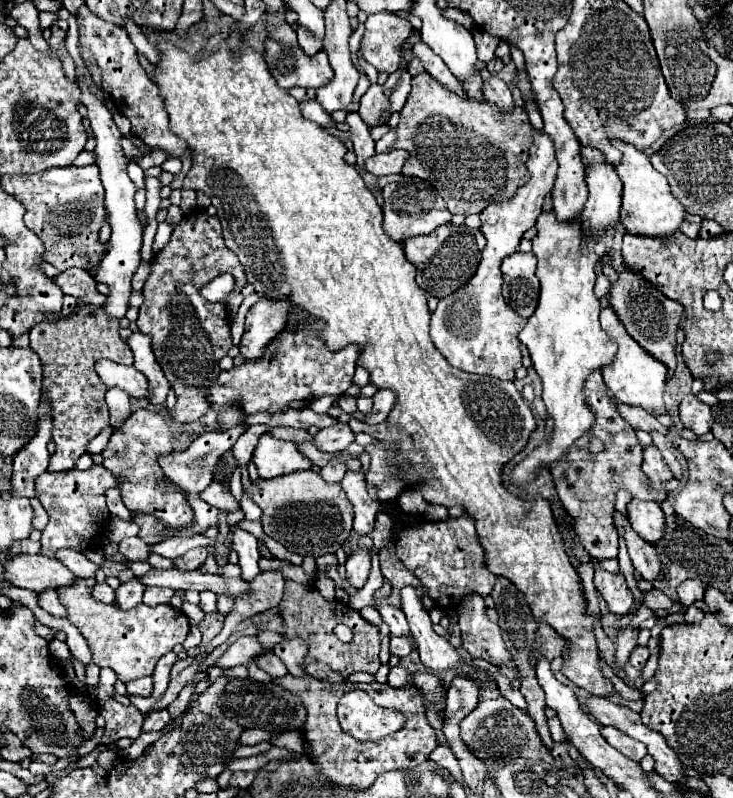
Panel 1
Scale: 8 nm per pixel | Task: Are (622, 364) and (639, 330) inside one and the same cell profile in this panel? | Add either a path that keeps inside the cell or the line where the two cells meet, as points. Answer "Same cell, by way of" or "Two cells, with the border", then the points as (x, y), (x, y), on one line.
Two cells, with the border (610, 306), (616, 311), (618, 318), (629, 332), (629, 335), (651, 357), (654, 357), (658, 362), (663, 363), (667, 367), (668, 380)

